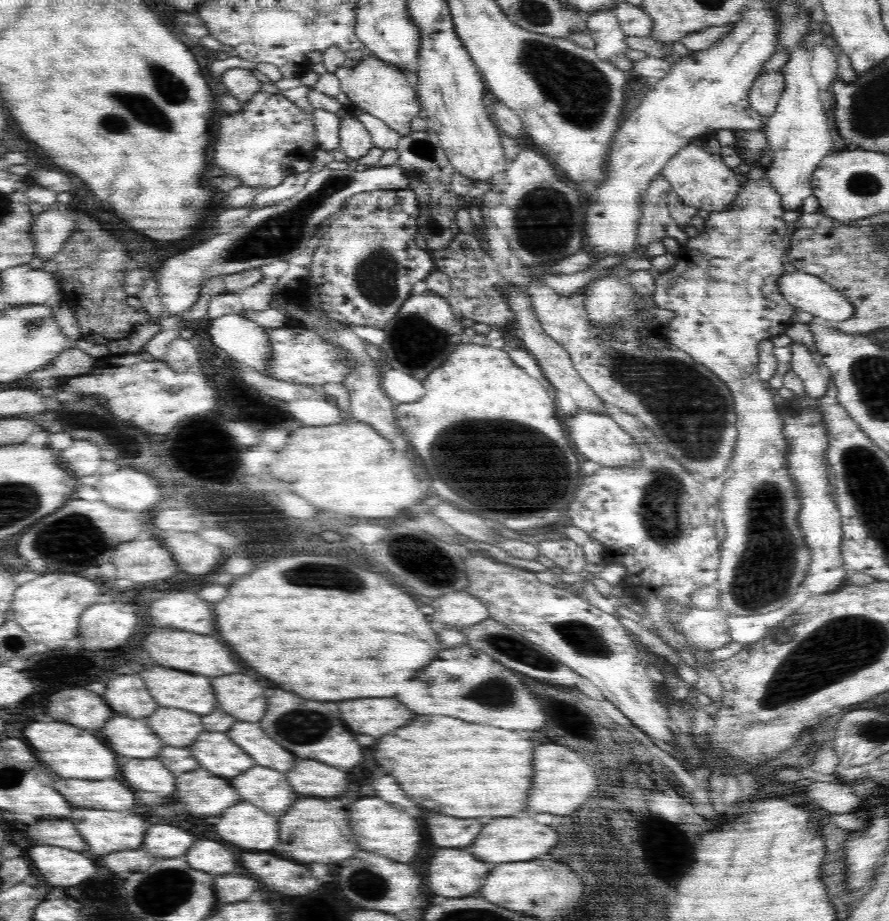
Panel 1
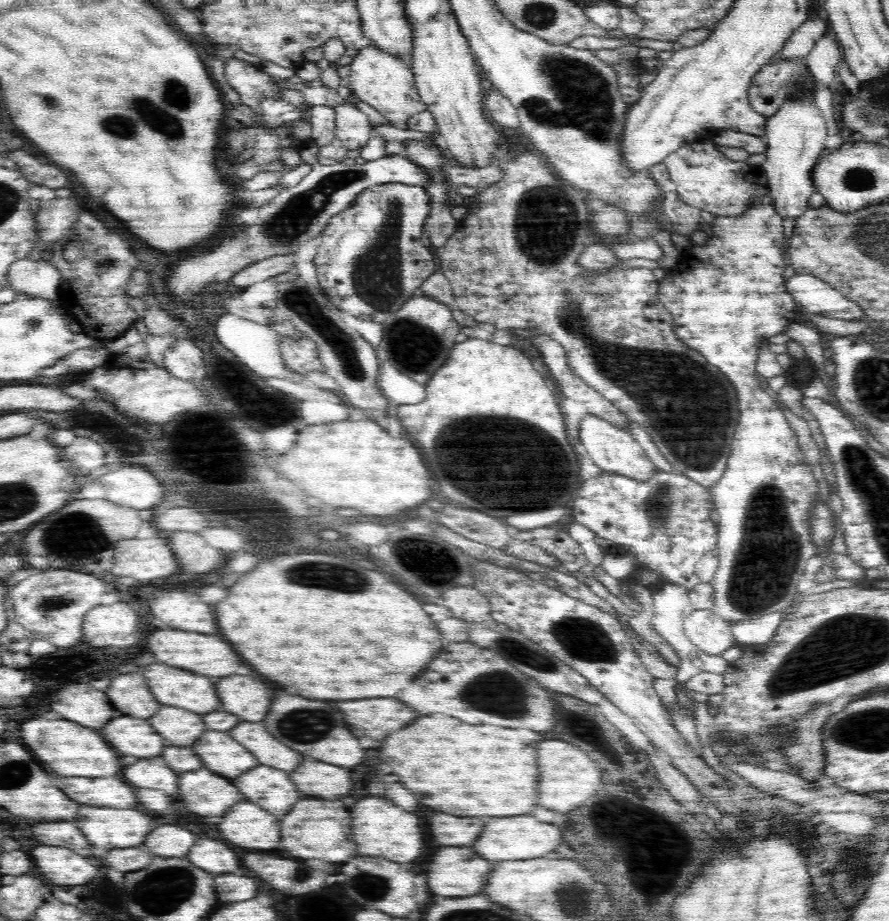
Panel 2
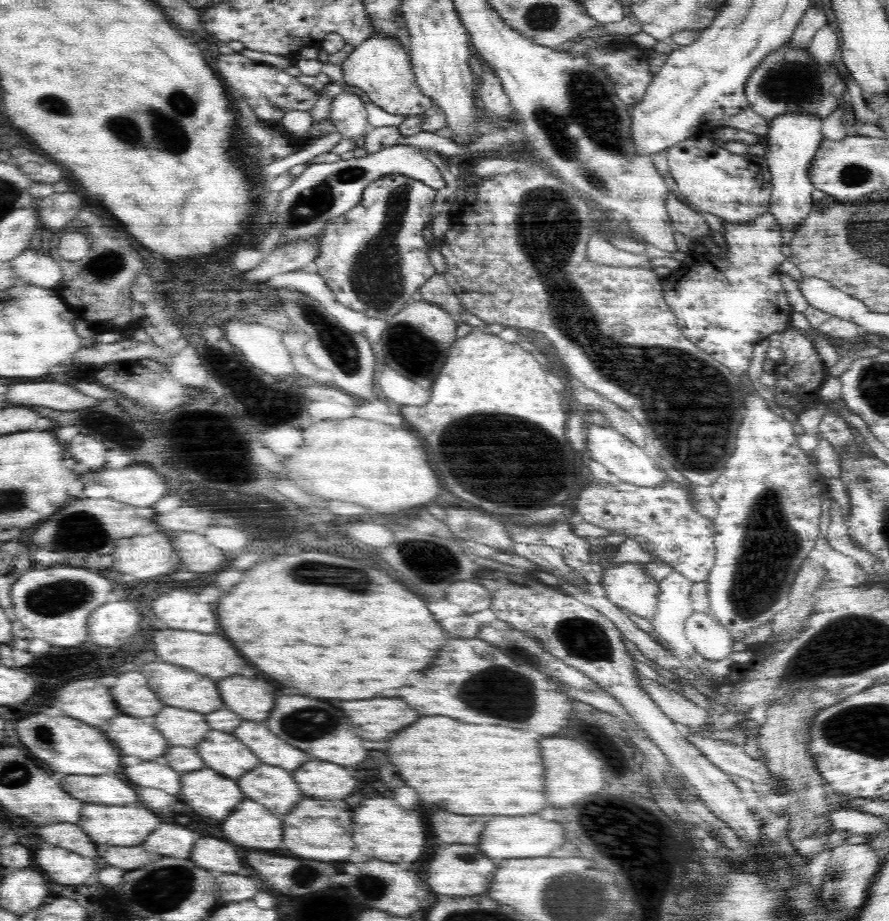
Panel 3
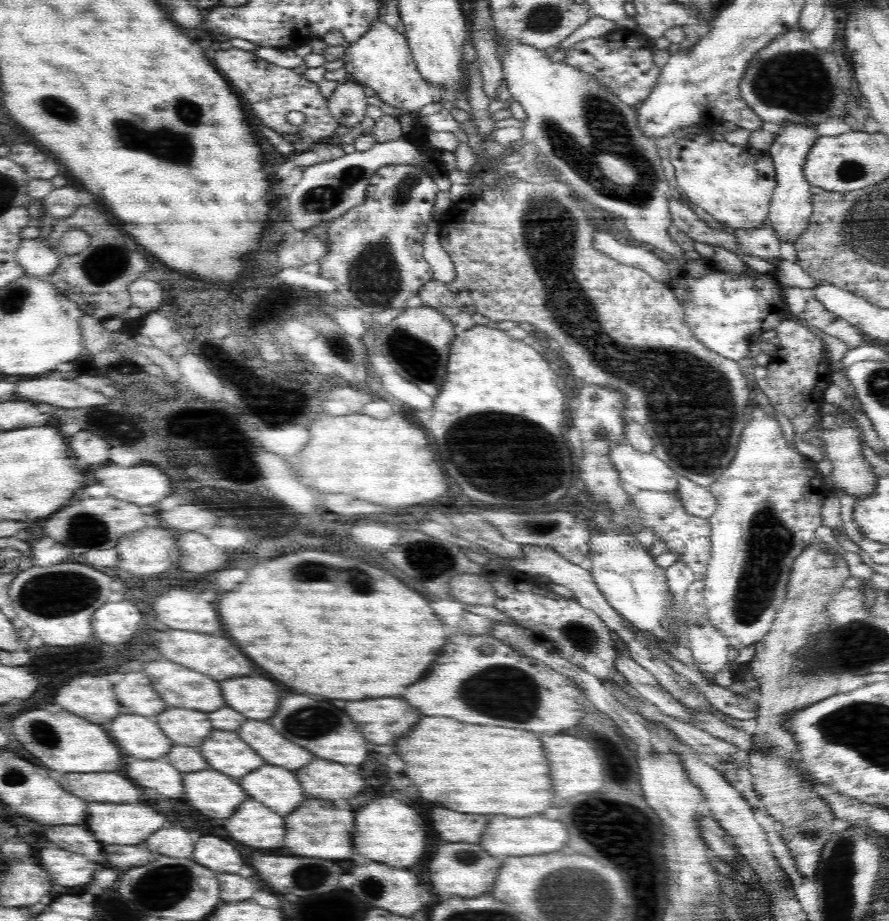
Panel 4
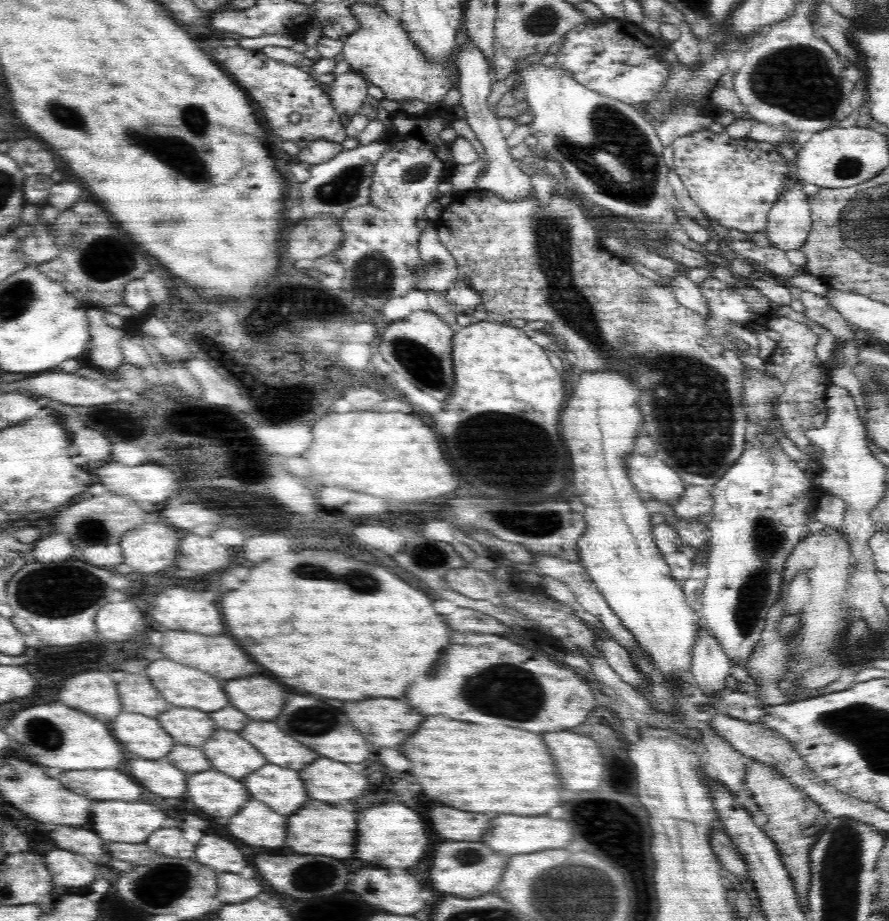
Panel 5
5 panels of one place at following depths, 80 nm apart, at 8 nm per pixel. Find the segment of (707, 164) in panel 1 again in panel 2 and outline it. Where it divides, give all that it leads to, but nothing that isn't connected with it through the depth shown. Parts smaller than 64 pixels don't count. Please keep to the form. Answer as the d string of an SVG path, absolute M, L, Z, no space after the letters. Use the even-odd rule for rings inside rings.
M701 140L684 144L682 148L668 154L665 160L673 189L682 202L706 210L714 215L735 217L741 215L754 199L769 194L767 178L762 168L746 168L743 161L734 162L726 158L724 149L713 142Z

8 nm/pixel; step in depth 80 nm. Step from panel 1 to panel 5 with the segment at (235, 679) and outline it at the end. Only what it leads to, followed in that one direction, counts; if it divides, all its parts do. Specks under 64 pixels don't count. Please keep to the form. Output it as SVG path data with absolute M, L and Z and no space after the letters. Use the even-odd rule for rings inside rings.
M266 676L238 678L224 684L230 704L256 720L272 720L288 700L286 688Z

